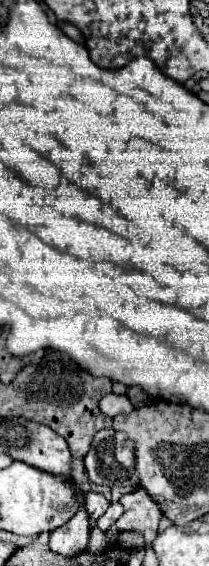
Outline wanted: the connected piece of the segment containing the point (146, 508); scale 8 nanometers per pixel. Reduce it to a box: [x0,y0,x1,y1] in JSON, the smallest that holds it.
[107,489,163,547]

